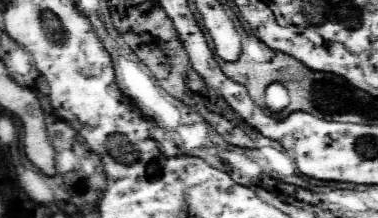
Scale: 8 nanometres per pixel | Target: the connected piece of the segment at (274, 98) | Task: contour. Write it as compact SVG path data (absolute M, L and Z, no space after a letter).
M270 84L266 90L266 106L273 112L281 112L289 104L289 96L283 84Z

